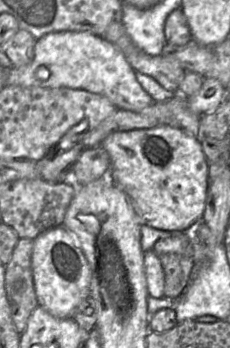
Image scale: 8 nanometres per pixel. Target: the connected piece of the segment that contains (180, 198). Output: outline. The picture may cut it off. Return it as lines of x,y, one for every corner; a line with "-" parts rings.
158,126
114,132
102,141
100,147
110,157
112,184
127,195
142,225
170,232
185,232
202,219
208,192
209,164
197,137
178,128

